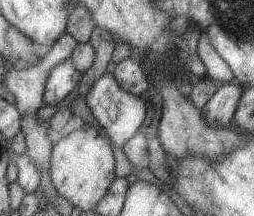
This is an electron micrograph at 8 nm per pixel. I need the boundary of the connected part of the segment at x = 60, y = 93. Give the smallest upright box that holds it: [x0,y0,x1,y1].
[44,60,83,108]

